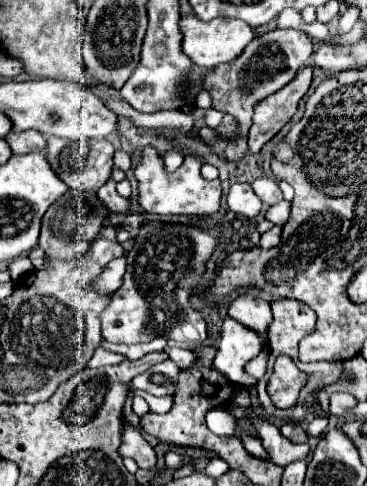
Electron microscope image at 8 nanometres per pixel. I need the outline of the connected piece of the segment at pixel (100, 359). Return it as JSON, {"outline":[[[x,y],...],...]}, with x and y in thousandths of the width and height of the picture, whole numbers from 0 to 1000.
{"outline":[[[264,712],[253,737],[243,741],[243,757],[270,757],[270,753],[308,753],[308,749],[330,749],[341,745],[346,733],[335,728],[313,728],[313,724],[297,724],[286,720],[281,712]]]}

